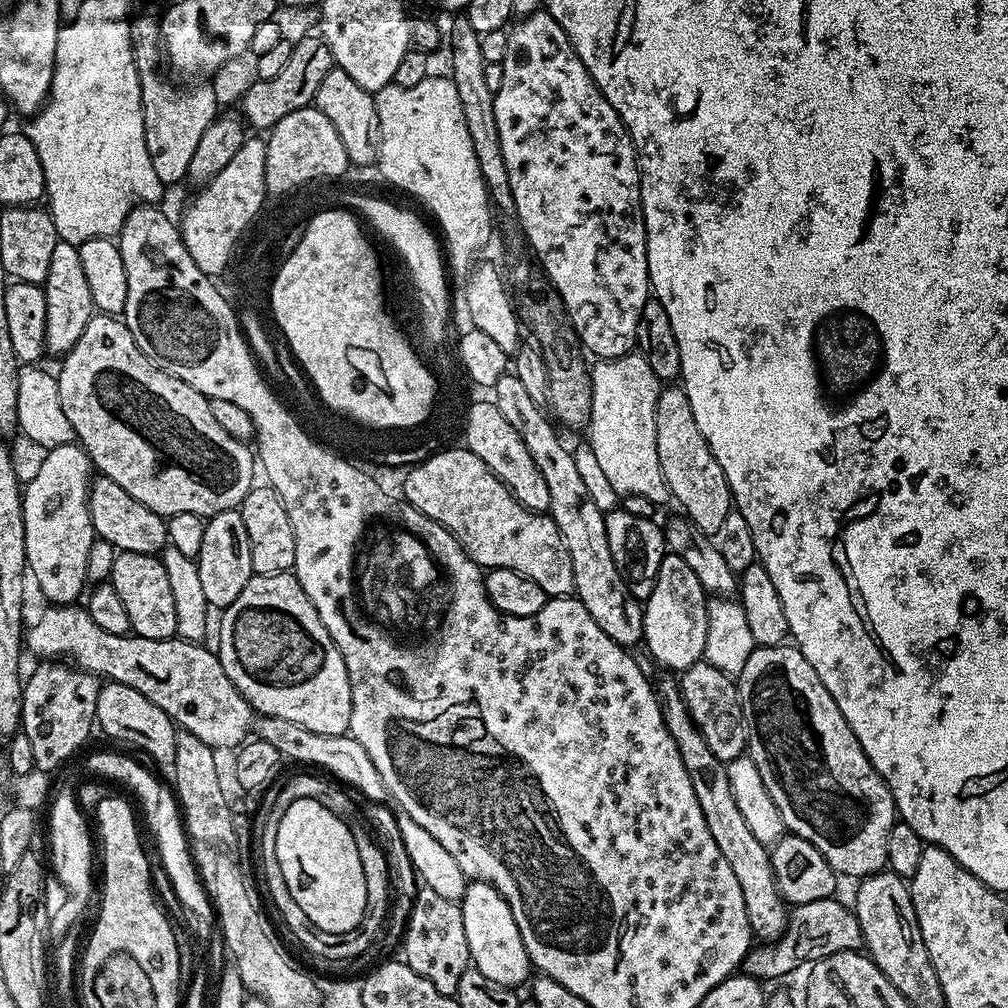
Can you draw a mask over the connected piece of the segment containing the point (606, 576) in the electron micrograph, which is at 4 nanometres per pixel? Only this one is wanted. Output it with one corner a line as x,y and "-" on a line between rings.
515,374
498,378
494,403
498,410
502,410
502,418
506,418
506,422
518,430
518,438
526,442
526,450
530,450
534,466
542,470
542,478
550,489
548,512
566,542
566,550
570,550
576,599
582,602
582,606
586,606
586,610
590,610
590,618
594,618
594,622
598,622
598,626
602,626
602,630
606,630
614,642
623,648
635,649
635,644
639,645
644,638
644,610
641,601
630,594
618,566
614,566
614,554
610,554
610,542
606,538
606,514
594,502
590,490
586,490
586,485
578,475
573,449
568,449
560,441
556,433
557,425
550,419
549,413
536,404
534,398
530,398
529,392
522,387
522,381

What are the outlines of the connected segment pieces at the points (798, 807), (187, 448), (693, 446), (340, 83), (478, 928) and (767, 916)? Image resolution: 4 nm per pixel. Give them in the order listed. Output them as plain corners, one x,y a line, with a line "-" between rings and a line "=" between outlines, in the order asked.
785,642
778,646
766,646
765,648
756,646
738,675
738,691
740,705
744,711
744,722
749,727
746,755
754,762
754,766
758,766
758,774
762,774
762,786
766,786
766,794
770,794
774,806
778,806
778,814
782,814
785,829
793,836
806,838
806,842
814,845
822,854
822,858
826,858
826,862
832,867
833,872
841,877
865,878
876,872
885,871
888,862
886,838
890,838
890,830
898,822
896,803
886,782
876,773
870,758
866,758
854,730
850,730
846,718
842,718
842,710
838,710
838,702
834,702
834,698
830,698
830,690
826,690
826,686
822,686
822,678
818,678
818,674
814,674
814,666
810,666
810,662
806,662
800,649
791,643
=
103,314
93,315
92,321
82,330
82,338
78,338
76,345
65,354
59,361
60,372
56,376
58,382
58,398
62,398
62,410
66,413
66,419
72,427
73,437
78,441
81,448
88,453
92,460
93,469
101,476
109,476
130,498
134,498
142,506
154,510
162,517
170,517
174,514
198,514
205,518
216,516
219,512
230,512
239,509
240,504
246,498
246,494
254,487
252,480
252,464
254,468
254,452
248,449
249,445
245,441
234,438
222,430
220,423
215,420
214,414
210,410
210,399
203,396
194,386
182,382
182,378
174,378
166,370
162,370
152,363
142,350
134,342
134,334
124,324
123,319
=
661,387
656,425
658,458
671,499
684,507
681,508
683,515
692,520
698,530
715,534
722,522
726,522
726,514
733,511
732,491
726,482
726,474
722,474
722,466
718,466
718,458
714,458
702,430
698,430
698,422
694,422
694,410
690,410
690,398
686,398
683,387
=
333,67
326,78
322,78
322,86
318,86
318,94
314,107
326,118
330,118
330,126
338,130
338,138
342,138
342,146
346,146
349,165
377,163
380,154
380,123
376,98
373,93
362,90
346,70
=
472,880
465,887
464,898
459,901
462,910
462,922
466,926
466,942
472,955
471,963
486,978
494,982
502,982
502,986
519,989
524,979
529,979
528,971
533,971
534,965
528,956
526,946
522,942
522,934
518,930
518,922
514,922
514,914
498,894
498,890
484,880
=
675,679
662,681
658,684
658,695
666,730
670,730
670,738
674,738
678,754
682,754
686,774
690,774
690,786
694,786
698,806
702,806
702,818
706,818
706,826
710,826
710,834
714,842
718,842
722,858
730,862
730,870
734,870
734,878
738,878
738,886
742,886
742,899
746,902
746,918
750,918
752,935
760,942
775,942
788,928
790,908
776,881
769,845
758,842
750,826
746,826
746,818
742,818
742,810
738,810
738,802
734,802
728,769
712,753
710,746
706,746
706,740
682,698
679,683

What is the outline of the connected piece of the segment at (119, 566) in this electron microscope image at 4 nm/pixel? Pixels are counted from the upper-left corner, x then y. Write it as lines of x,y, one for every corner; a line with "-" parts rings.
120,552
113,562
110,582
126,605
126,614
130,614
130,626
135,635
155,640
170,640
176,636
174,593
170,590
166,566
159,555

